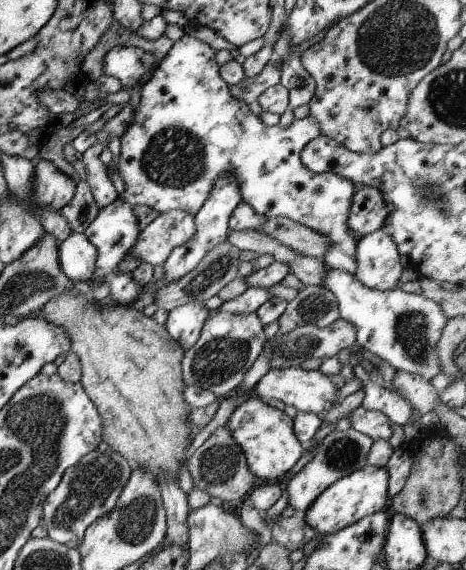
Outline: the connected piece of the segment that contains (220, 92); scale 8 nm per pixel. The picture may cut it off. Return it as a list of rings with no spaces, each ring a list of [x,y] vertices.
[[[187,34],[173,42],[155,70],[153,62],[154,57],[148,51],[133,46],[112,47],[103,57],[103,75],[118,79],[121,87],[126,87],[128,90],[137,85],[145,74],[150,73],[151,77],[141,85],[138,107],[131,114],[132,125],[119,137],[120,150],[116,169],[124,182],[124,191],[110,205],[100,209],[83,231],[96,249],[94,273],[88,284],[100,279],[101,285],[108,287],[109,297],[112,297],[116,303],[130,305],[143,285],[138,285],[130,277],[130,272],[120,273],[116,267],[125,258],[124,255],[134,245],[140,233],[134,207],[146,205],[159,214],[170,210],[182,210],[194,217],[204,205],[204,201],[208,199],[210,189],[214,187],[220,175],[234,175],[234,179],[240,182],[238,193],[242,196],[242,200],[251,205],[261,220],[288,218],[330,239],[328,253],[322,255],[323,265],[328,269],[338,269],[354,275],[357,237],[348,229],[346,219],[350,211],[350,199],[354,197],[357,187],[348,179],[333,173],[312,173],[302,165],[299,158],[299,153],[306,143],[319,136],[318,123],[305,116],[303,119],[293,119],[287,127],[278,127],[277,124],[266,127],[244,102],[233,99],[228,92],[229,85],[222,81],[219,74],[215,50]]]

